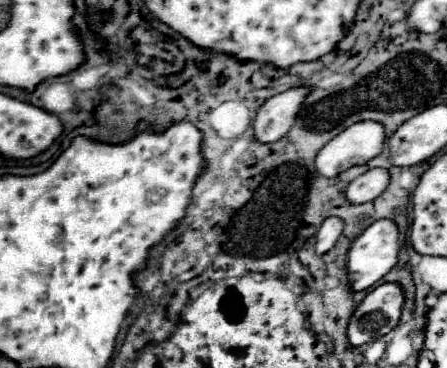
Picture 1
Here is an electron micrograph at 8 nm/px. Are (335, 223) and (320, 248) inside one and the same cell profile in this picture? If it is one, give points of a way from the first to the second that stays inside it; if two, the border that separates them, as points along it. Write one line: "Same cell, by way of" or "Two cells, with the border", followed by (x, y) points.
Same cell, by way of (329, 236)

